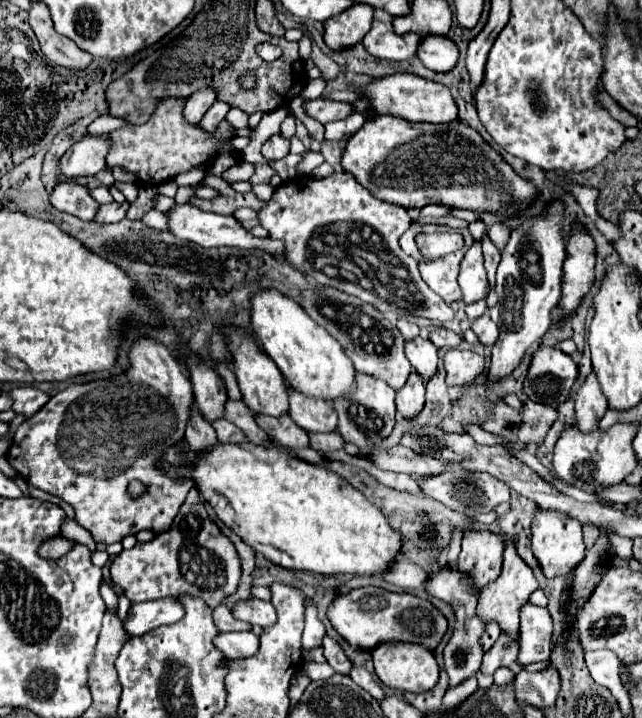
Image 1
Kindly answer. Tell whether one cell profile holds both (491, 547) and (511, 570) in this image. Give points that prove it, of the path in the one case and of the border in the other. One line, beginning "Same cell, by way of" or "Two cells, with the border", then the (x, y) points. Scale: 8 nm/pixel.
Two cells, with the border (477, 598), (480, 598), (482, 591), (485, 590), (485, 586), (489, 586), (490, 583), (496, 581), (500, 576), (506, 543)

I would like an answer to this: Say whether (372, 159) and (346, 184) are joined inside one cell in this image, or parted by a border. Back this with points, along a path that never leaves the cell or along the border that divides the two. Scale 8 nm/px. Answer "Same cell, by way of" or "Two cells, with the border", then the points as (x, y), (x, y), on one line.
Two cells, with the border (344, 172), (354, 175), (356, 181), (377, 198), (395, 203), (408, 210)

